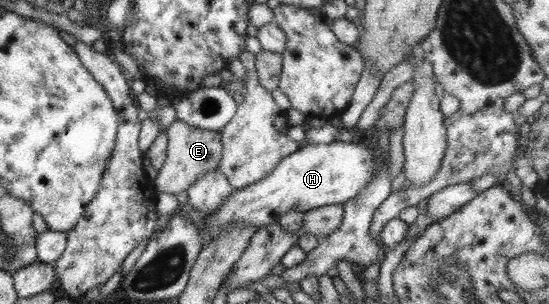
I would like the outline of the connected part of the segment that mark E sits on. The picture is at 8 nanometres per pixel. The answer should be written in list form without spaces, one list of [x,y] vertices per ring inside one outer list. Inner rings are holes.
[[[176,120],[165,130],[165,134],[168,136],[167,158],[153,180],[158,194],[184,192],[198,177],[202,177],[202,174],[218,169],[223,152],[218,131],[190,127],[186,122]]]

